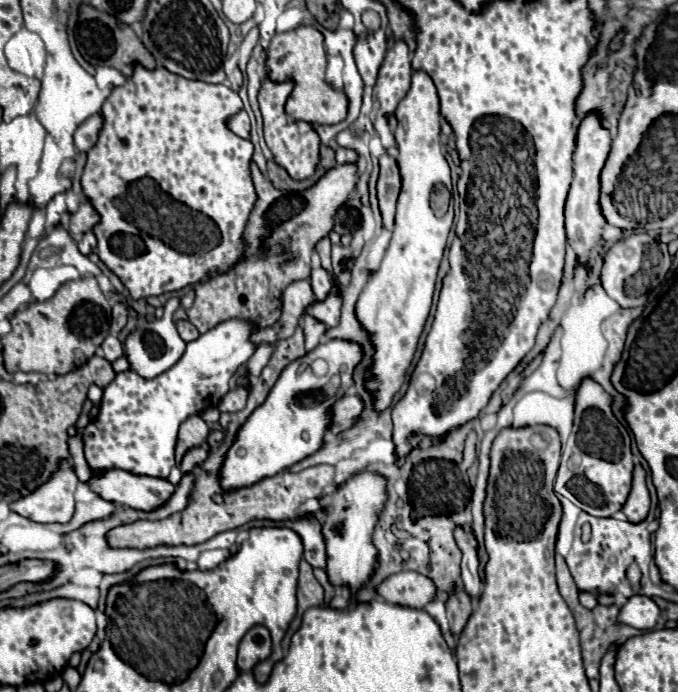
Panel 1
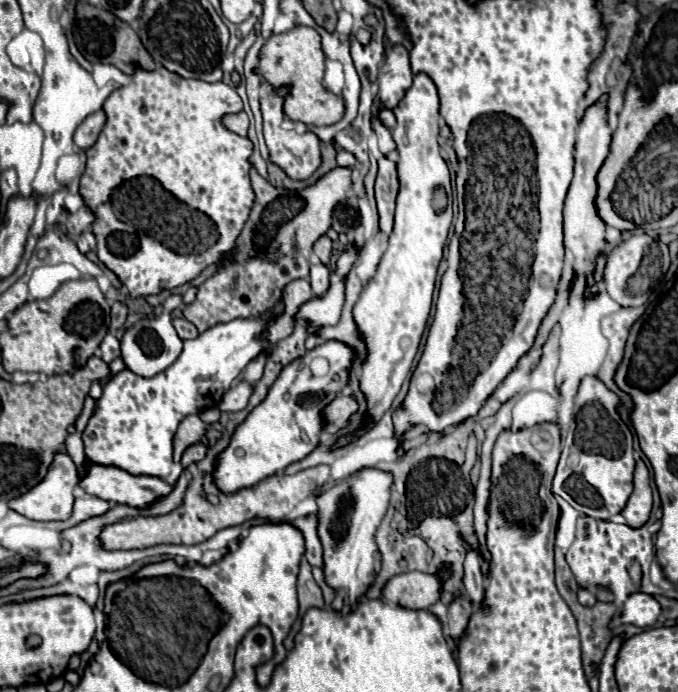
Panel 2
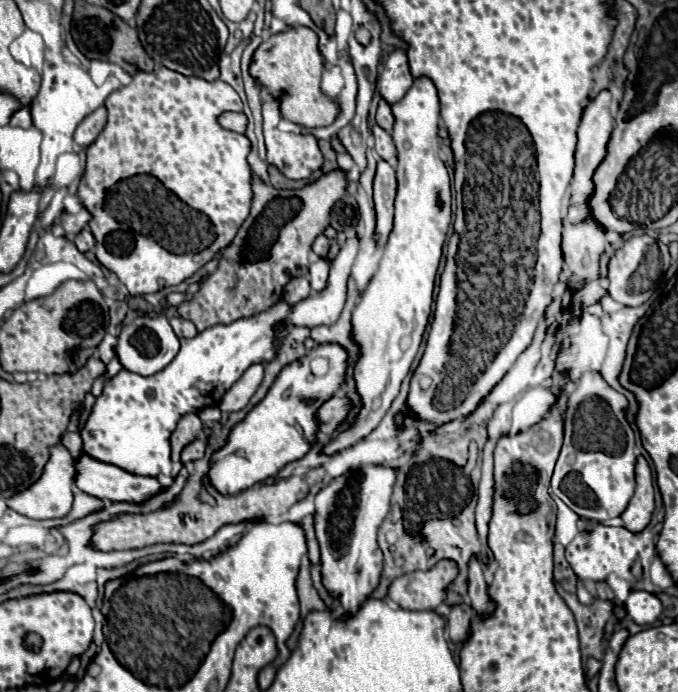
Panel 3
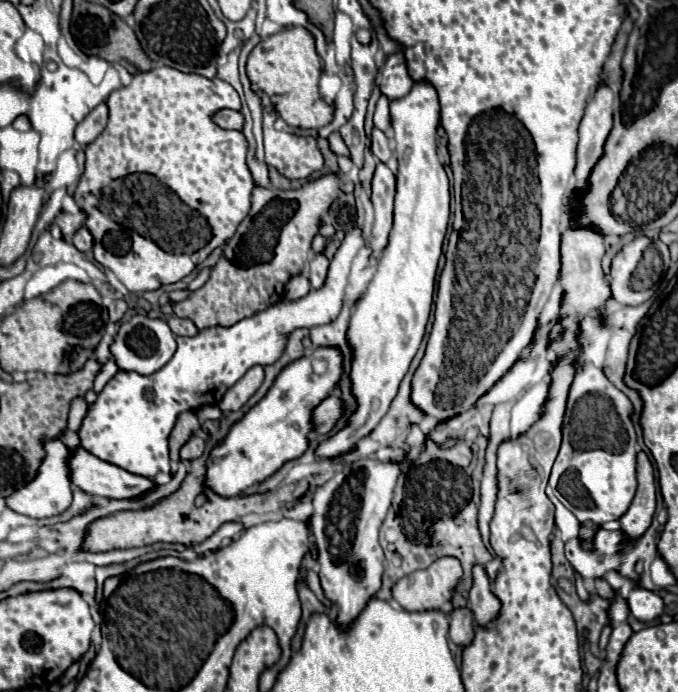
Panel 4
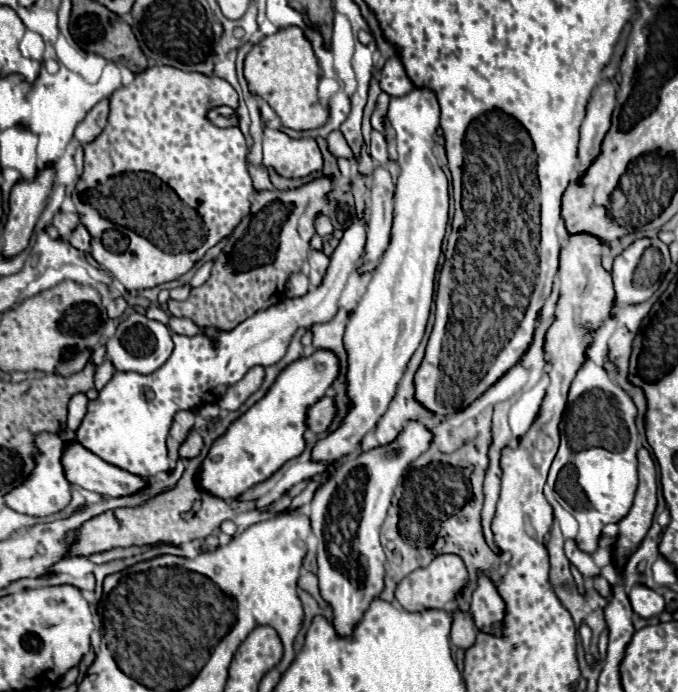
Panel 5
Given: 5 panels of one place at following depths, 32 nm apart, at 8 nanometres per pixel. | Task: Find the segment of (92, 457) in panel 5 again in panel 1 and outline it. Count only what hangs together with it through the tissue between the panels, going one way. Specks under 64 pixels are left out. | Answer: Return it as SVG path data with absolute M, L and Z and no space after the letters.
M108 470L102 474L94 474L88 486L108 502L144 512L160 508L160 504L164 504L164 500L168 500L168 496L172 496L172 492L176 490L164 478L136 476L124 470Z

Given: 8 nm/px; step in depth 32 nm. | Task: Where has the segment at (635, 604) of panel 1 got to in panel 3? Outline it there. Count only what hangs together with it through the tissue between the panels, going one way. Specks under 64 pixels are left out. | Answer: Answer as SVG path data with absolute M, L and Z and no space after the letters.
M636 590L636 592L630 592L628 600L624 602L624 610L626 610L624 620L632 620L638 626L650 626L658 620L662 612L662 604L654 594Z

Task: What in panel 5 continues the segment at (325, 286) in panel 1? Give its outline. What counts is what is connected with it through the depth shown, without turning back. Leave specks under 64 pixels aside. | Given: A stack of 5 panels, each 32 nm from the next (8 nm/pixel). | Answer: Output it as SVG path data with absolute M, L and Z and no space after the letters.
M312 250L308 262L310 262L310 274L308 274L310 284L312 286L320 286L320 280L324 280L324 272L328 268L328 256L324 252Z

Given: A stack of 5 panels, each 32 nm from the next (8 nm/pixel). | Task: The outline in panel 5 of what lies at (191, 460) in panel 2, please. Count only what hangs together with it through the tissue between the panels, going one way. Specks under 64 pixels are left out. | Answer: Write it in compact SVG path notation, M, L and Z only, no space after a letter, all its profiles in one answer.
M190 430L186 442L180 446L180 456L182 458L196 458L202 452L202 436L198 434L198 430Z

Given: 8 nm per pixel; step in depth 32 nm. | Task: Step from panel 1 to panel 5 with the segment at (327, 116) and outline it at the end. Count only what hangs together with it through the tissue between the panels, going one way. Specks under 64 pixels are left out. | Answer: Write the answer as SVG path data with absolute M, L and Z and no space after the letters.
M290 26L262 38L244 60L244 76L248 80L250 92L264 98L280 116L284 126L294 130L310 130L328 122L330 112L318 100L318 58L314 56L312 44L302 28Z

